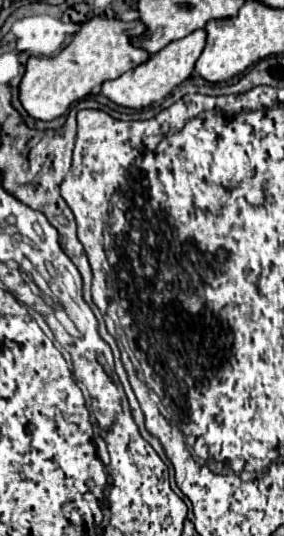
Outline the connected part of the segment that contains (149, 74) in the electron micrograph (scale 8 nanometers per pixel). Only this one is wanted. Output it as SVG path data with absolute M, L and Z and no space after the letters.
M195 30L189 36L171 42L169 46L165 46L161 52L153 54L145 64L125 72L123 76L115 78L115 80L107 80L101 86L101 94L107 96L109 100L113 100L119 106L127 106L127 108L143 108L149 106L153 102L163 100L175 86L179 86L183 80L187 80L193 74L195 62L199 58L199 54L203 52L203 46L207 42L207 32L205 30Z

